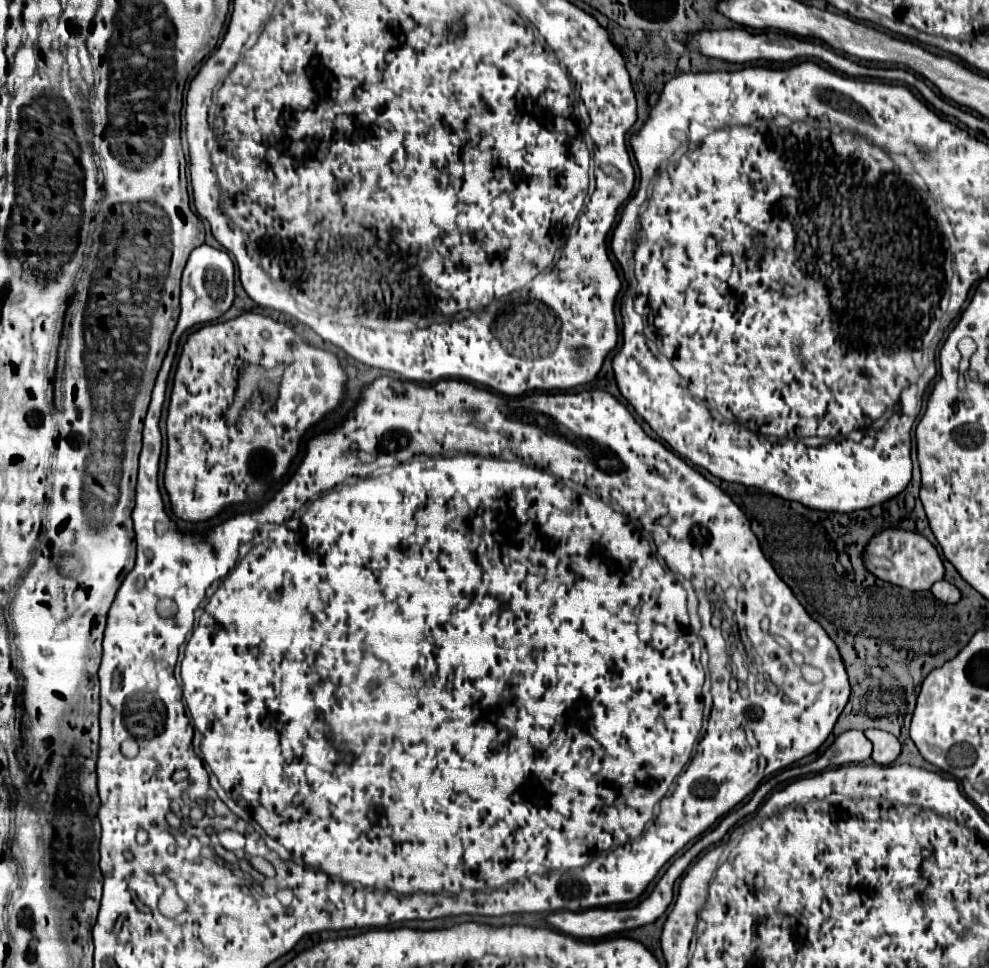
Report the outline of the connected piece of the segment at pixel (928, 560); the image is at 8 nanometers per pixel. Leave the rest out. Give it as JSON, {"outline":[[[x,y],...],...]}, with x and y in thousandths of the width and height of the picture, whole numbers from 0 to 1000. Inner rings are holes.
{"outline":[[[896,546],[888,551],[876,565],[874,582],[886,596],[920,611],[940,611],[942,604],[946,600],[952,600],[957,592],[946,565],[930,551],[920,551],[912,546]]]}

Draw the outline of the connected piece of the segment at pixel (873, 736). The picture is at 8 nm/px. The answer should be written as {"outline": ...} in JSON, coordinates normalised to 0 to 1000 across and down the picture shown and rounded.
{"outline":[[[878,753],[874,757],[884,770],[882,784],[886,788],[900,790],[900,788],[906,786],[906,782],[910,780],[910,765],[902,757],[896,757],[896,755],[890,755],[890,753]]]}

